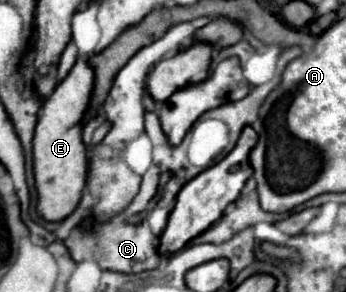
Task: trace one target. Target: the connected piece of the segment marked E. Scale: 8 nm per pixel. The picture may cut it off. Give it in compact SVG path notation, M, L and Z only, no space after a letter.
M78 57L76 65L68 73L68 77L54 89L48 101L42 105L38 113L38 125L32 143L34 155L34 179L36 179L36 213L46 221L62 221L72 215L82 199L86 187L86 159L84 159L84 143L82 143L82 117L90 101L94 73L90 71L84 57Z

